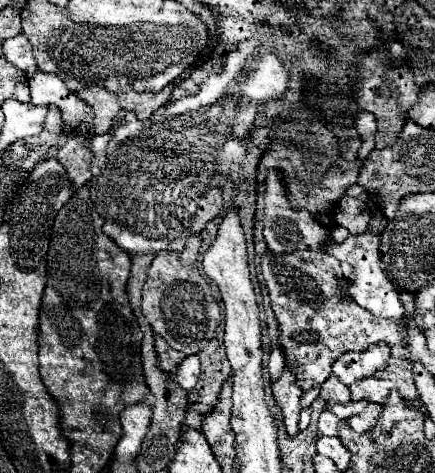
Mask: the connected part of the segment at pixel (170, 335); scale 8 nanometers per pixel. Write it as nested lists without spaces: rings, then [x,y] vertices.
[[[192,235],[188,237],[182,253],[158,253],[148,269],[148,279],[142,289],[142,315],[150,323],[152,331],[184,355],[194,355],[204,349],[222,319],[222,311],[216,301],[216,287],[200,273],[196,263],[200,243],[200,235]]]

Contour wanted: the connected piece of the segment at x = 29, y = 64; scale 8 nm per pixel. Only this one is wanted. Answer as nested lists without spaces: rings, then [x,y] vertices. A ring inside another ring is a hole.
[[[22,33],[16,35],[16,37],[6,39],[2,49],[4,49],[6,59],[8,59],[12,65],[16,65],[18,69],[22,69],[24,73],[32,75],[32,73],[38,69],[38,67],[36,67],[36,59],[34,59],[34,55],[32,55],[32,45],[30,45],[30,41],[28,41]]]

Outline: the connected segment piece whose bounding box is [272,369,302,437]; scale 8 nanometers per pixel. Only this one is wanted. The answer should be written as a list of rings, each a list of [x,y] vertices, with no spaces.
[[[284,369],[282,377],[272,385],[272,395],[276,405],[282,409],[282,417],[284,417],[284,427],[288,437],[294,437],[298,433],[298,419],[300,419],[300,397],[302,397],[302,389],[298,389],[298,385],[294,385],[294,381],[290,381],[290,371]]]

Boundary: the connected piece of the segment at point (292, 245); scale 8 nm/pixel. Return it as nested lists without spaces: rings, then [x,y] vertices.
[[[268,169],[266,171],[266,193],[264,193],[264,241],[268,245],[270,251],[274,253],[292,253],[296,249],[314,249],[320,251],[326,237],[330,237],[330,233],[312,217],[310,211],[306,209],[292,209],[288,197],[286,197],[286,189],[282,183],[282,175],[276,169]]]

